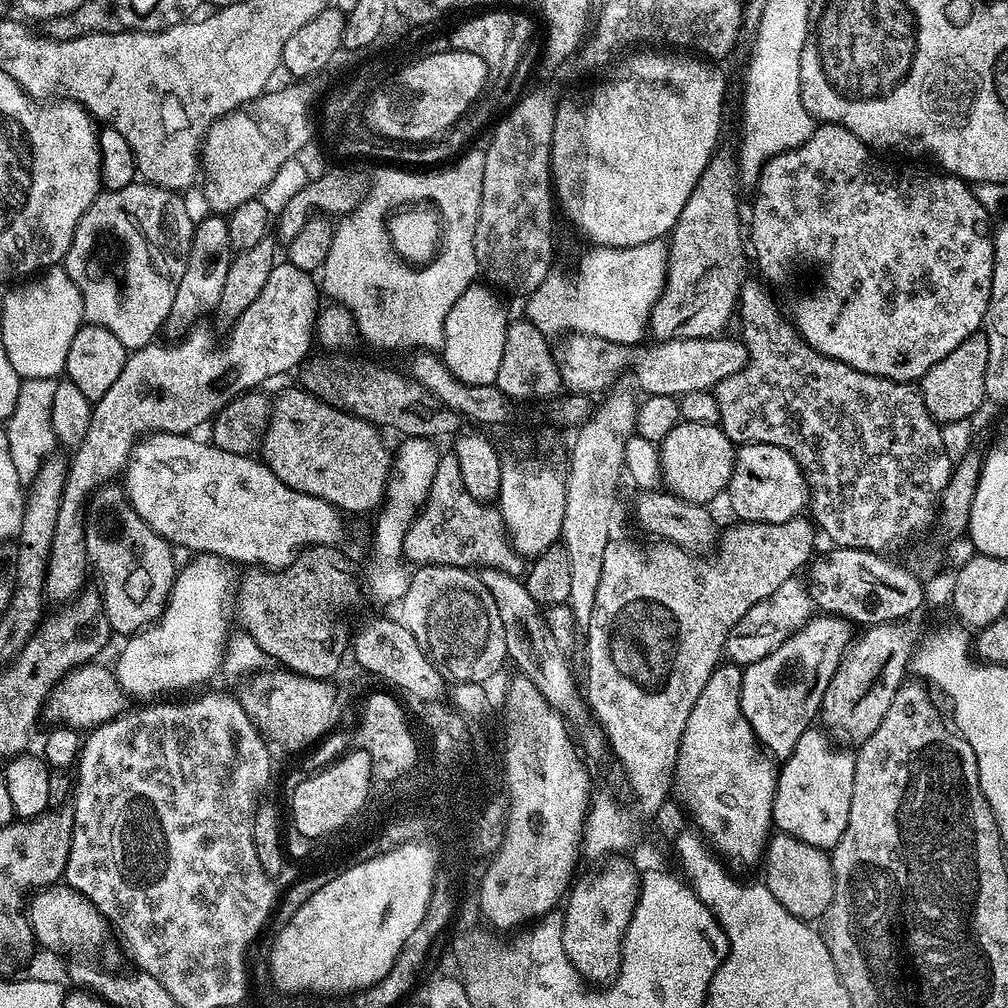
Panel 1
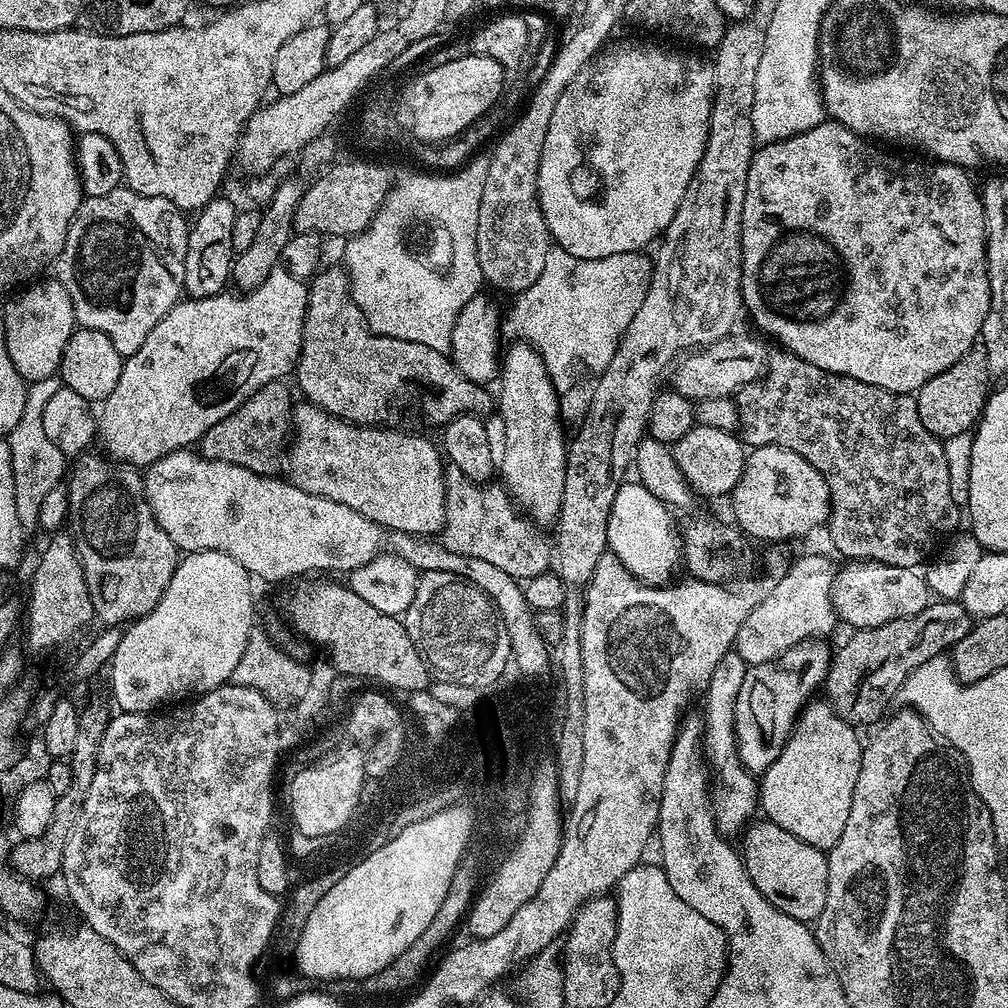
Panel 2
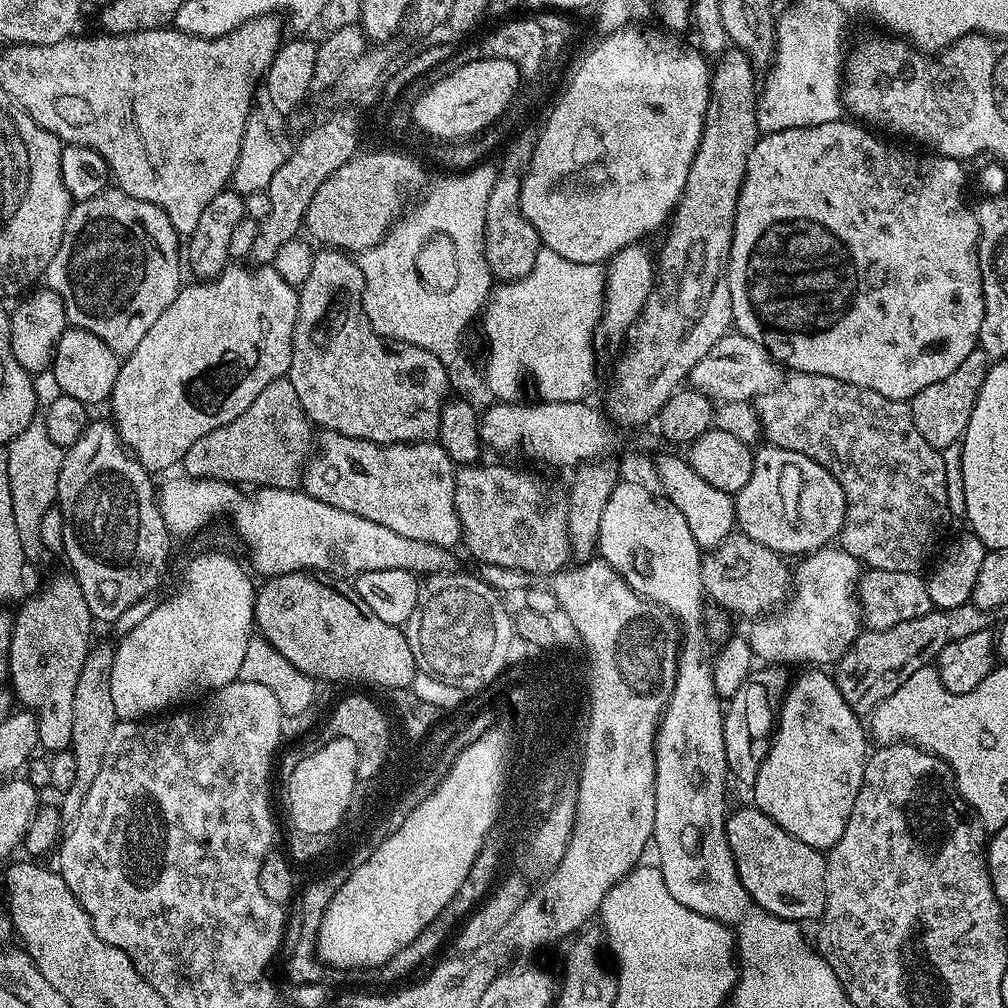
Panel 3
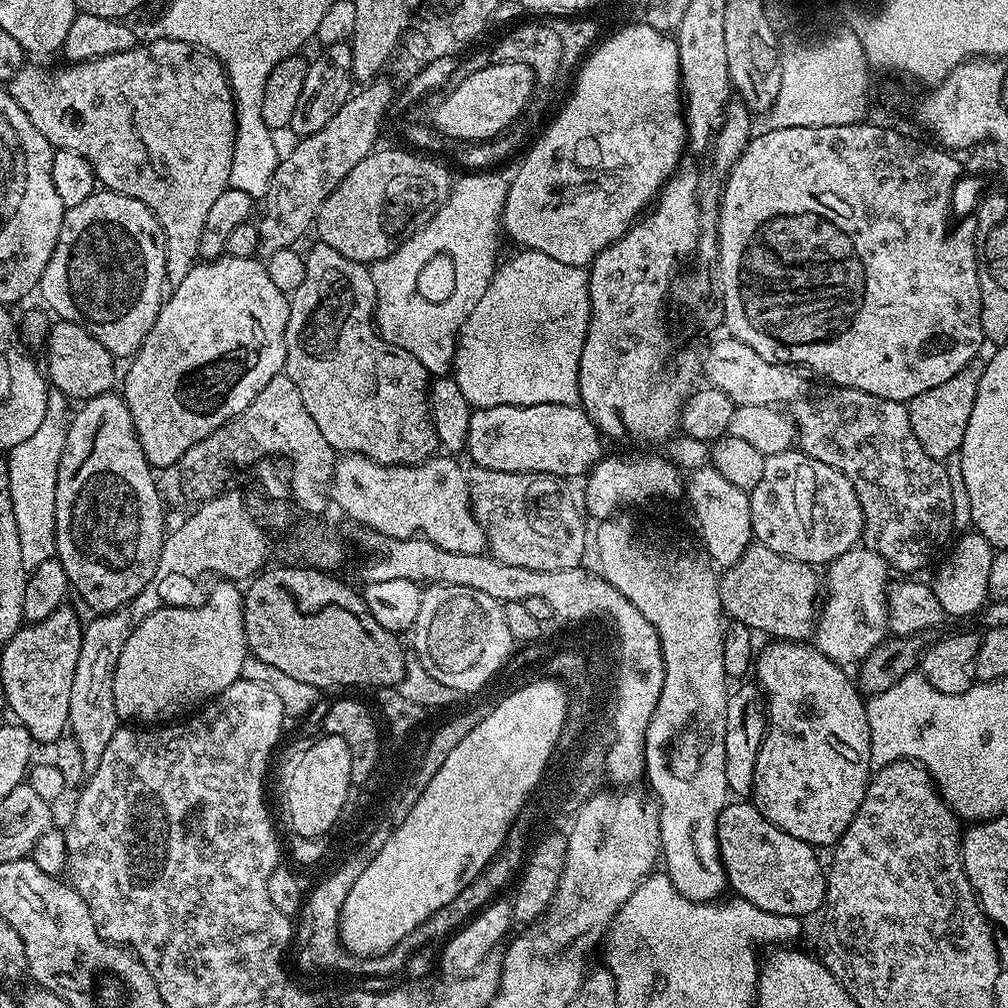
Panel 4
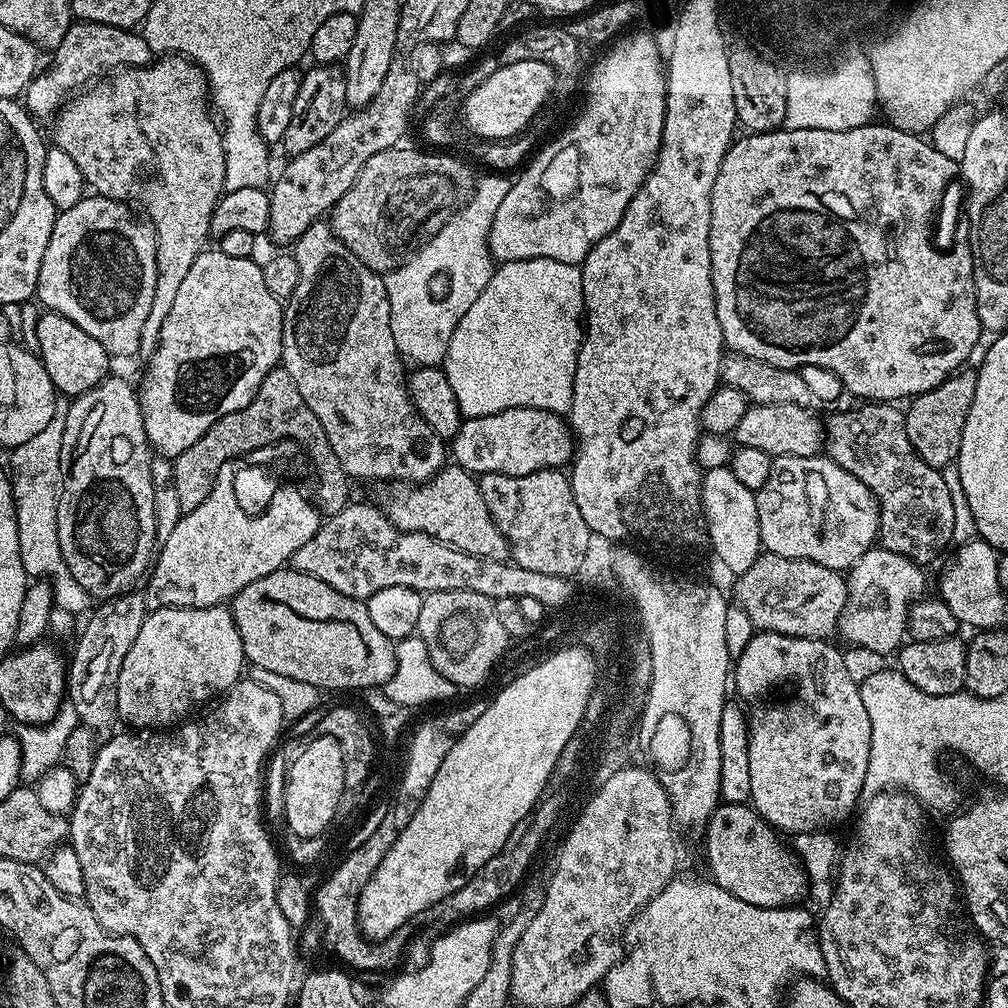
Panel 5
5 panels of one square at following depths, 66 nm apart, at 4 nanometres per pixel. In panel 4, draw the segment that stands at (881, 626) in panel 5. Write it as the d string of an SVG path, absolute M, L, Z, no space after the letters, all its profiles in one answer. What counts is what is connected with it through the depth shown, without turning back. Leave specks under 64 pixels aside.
M857 546L834 558L827 565L826 571L826 599L814 624L814 643L819 652L826 654L826 658L830 658L834 663L841 666L849 666L848 664L852 663L855 665L857 662L863 662L889 635L890 565L877 552Z

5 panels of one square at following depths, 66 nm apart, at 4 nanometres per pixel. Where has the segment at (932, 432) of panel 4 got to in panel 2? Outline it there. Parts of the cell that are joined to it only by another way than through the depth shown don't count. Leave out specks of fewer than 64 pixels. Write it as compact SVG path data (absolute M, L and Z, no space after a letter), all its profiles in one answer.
M973 346L954 366L942 370L942 374L934 374L930 382L926 382L915 392L918 418L922 418L922 426L930 430L942 442L963 432L972 432L976 421L984 412L984 404L988 400L990 377L986 366L986 350L982 346Z

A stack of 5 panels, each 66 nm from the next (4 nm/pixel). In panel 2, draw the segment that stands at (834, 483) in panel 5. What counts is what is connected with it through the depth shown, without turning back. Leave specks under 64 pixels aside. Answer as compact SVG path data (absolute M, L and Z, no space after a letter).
M767 444L752 448L744 457L742 478L730 493L735 523L745 536L756 540L796 540L827 521L832 510L826 478L794 450Z

